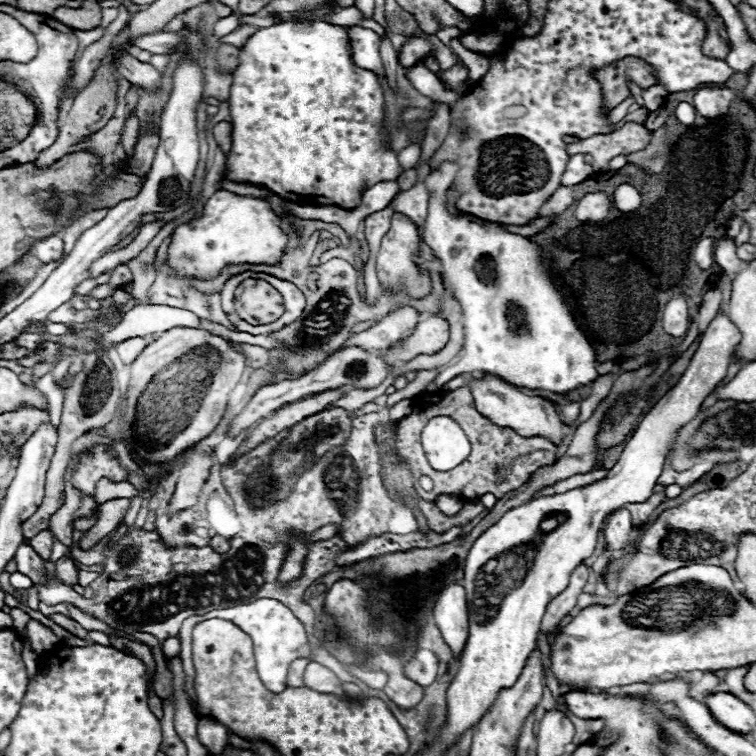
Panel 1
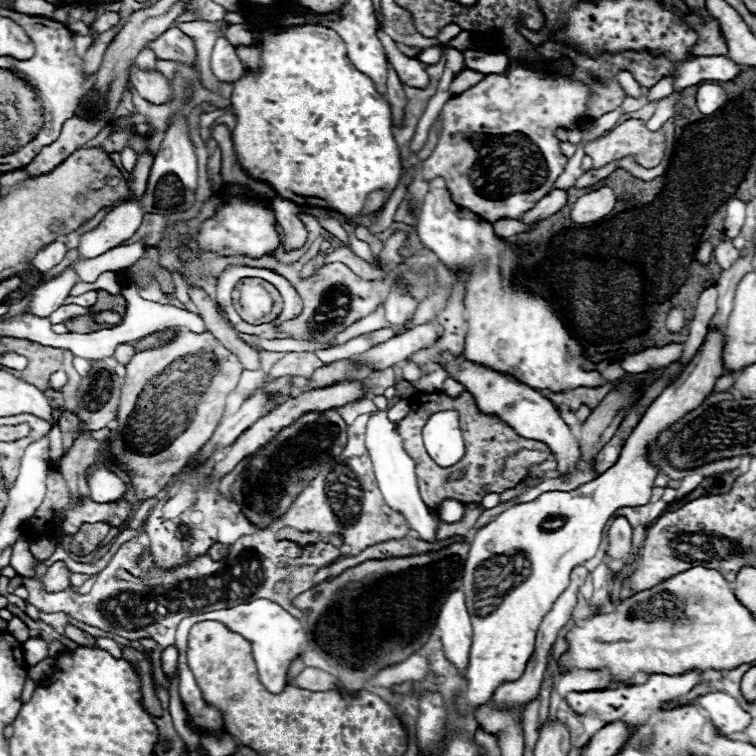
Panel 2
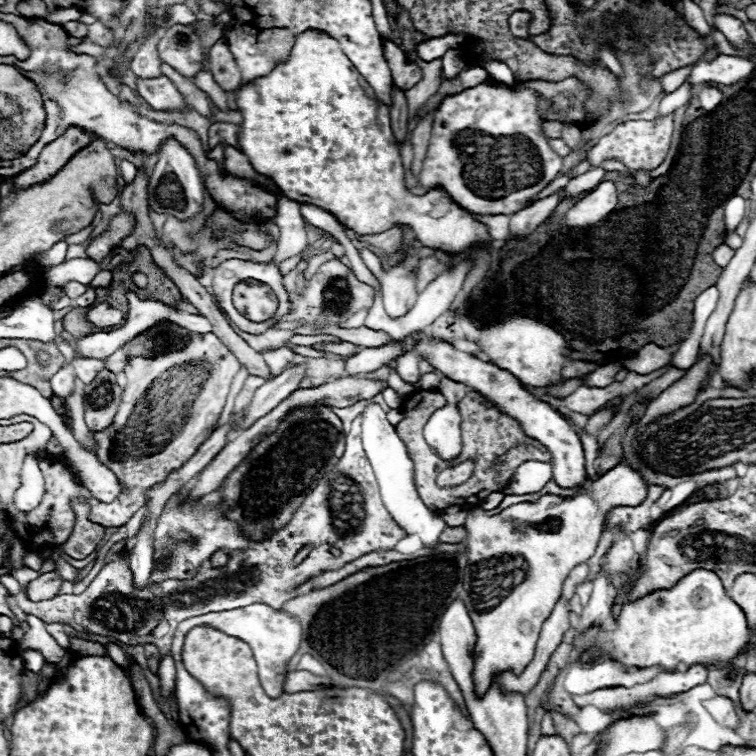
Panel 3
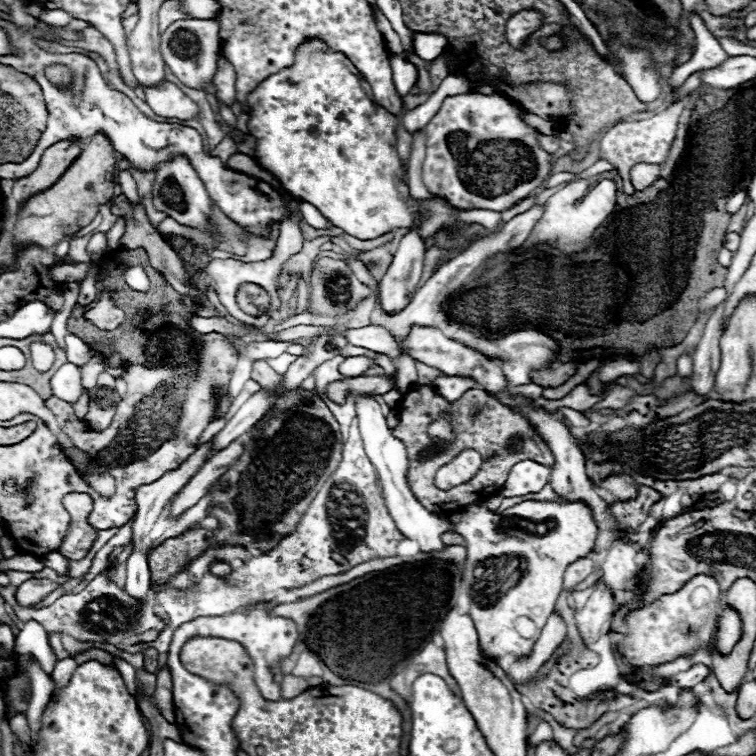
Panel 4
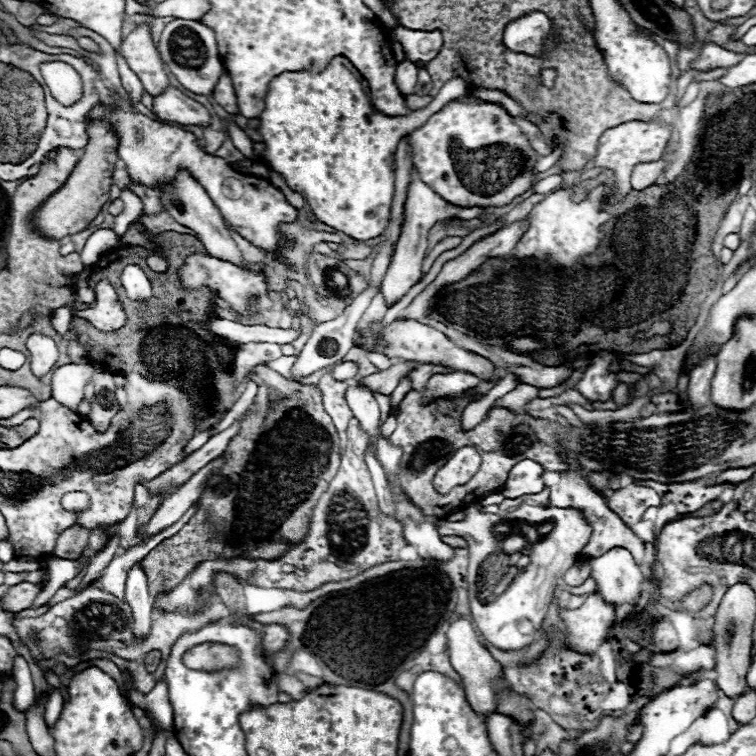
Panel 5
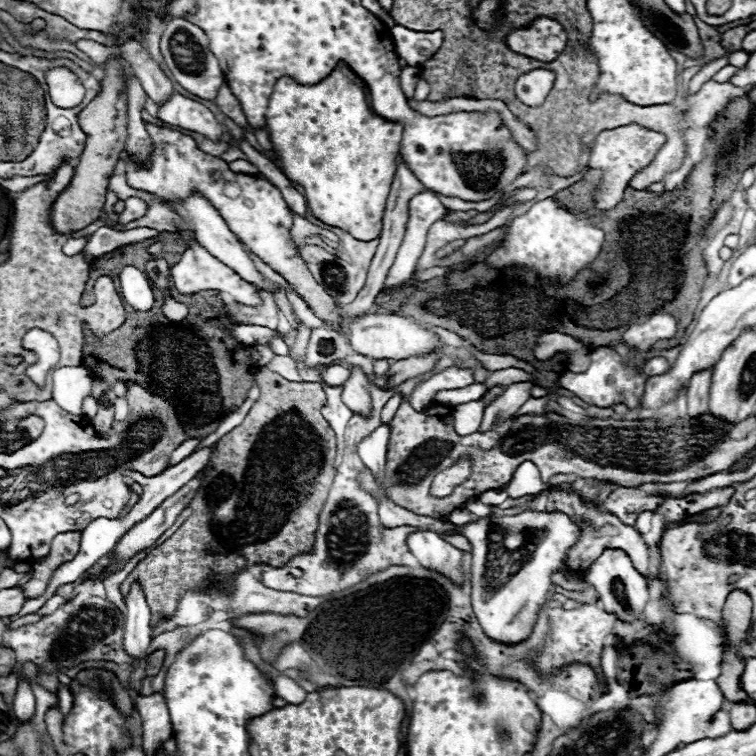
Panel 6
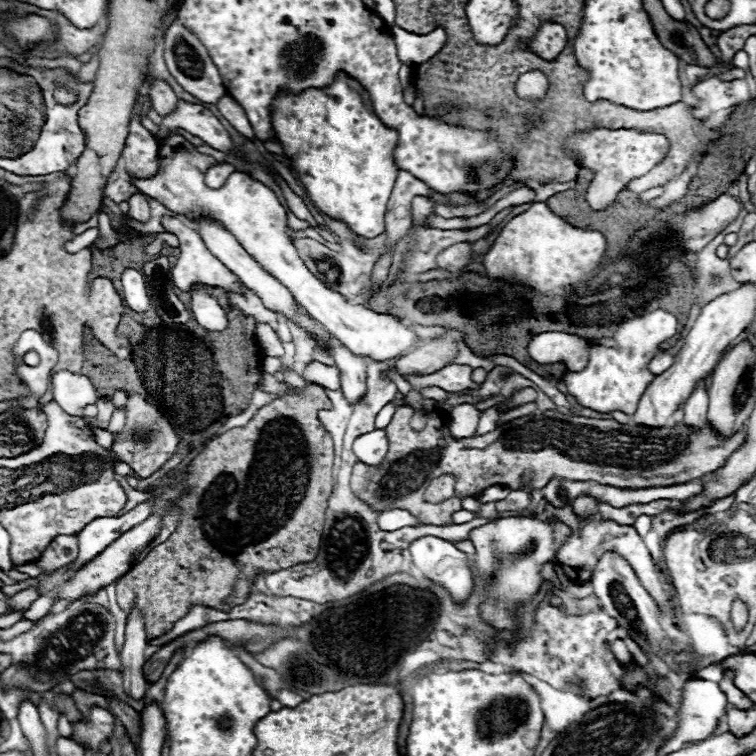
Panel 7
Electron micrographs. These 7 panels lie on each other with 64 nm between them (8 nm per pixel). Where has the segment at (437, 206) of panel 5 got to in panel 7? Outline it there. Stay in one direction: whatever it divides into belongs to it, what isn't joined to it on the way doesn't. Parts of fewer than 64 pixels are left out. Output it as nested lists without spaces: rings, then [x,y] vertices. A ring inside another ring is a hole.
[[[414,196],[414,200],[412,200],[412,226],[422,228],[422,224],[426,222],[426,218],[430,214],[434,214],[434,200],[430,200],[426,196]]]

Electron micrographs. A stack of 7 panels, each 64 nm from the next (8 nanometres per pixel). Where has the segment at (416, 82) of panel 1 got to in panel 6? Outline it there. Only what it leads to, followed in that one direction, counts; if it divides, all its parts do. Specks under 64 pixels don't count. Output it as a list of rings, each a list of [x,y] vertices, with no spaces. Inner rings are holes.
[[[404,66],[402,68],[402,72],[400,72],[400,86],[402,86],[402,92],[406,94],[406,98],[414,96],[414,88],[416,88],[418,76],[420,76],[420,70],[416,66]]]

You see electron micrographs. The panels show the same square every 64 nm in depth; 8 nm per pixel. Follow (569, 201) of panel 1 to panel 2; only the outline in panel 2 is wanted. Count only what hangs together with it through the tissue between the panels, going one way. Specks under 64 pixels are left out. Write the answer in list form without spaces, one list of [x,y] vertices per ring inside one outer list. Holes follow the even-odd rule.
[[[556,188],[556,190],[552,190],[548,196],[544,196],[530,212],[526,212],[520,222],[524,222],[524,224],[536,224],[536,222],[552,216],[554,212],[558,212],[558,210],[566,204],[566,200],[568,200],[566,190]]]

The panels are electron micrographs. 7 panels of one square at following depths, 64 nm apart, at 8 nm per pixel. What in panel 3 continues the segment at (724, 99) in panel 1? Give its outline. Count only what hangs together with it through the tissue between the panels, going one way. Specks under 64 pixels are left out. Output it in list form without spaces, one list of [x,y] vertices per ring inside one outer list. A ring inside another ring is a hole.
[[[702,88],[700,94],[698,94],[698,100],[700,100],[700,106],[706,110],[706,112],[712,112],[720,102],[722,102],[722,92],[718,88]]]

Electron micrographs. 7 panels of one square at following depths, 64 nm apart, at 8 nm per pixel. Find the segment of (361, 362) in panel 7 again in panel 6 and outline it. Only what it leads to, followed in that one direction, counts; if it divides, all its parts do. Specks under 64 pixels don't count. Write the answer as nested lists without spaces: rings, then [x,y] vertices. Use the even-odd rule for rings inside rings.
[[[350,366],[350,380],[344,382],[342,400],[354,414],[360,414],[362,418],[370,416],[370,412],[372,412],[370,386],[368,386],[366,374],[360,368]]]

